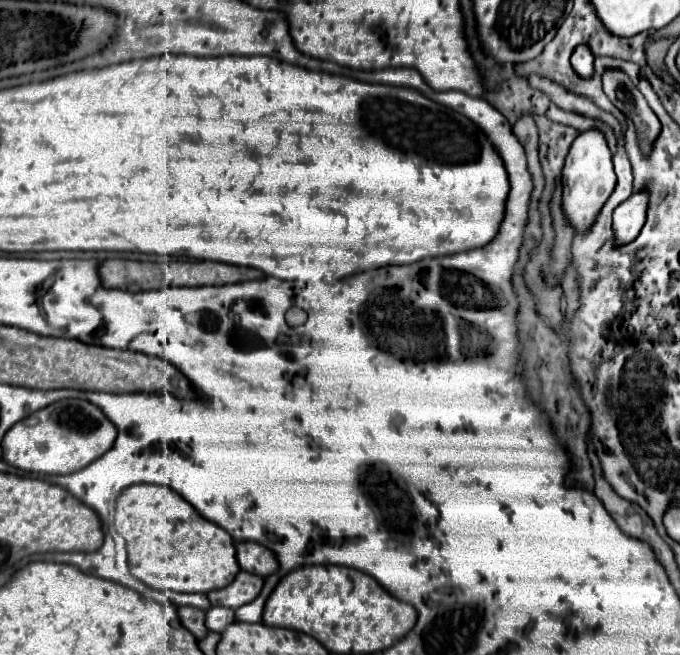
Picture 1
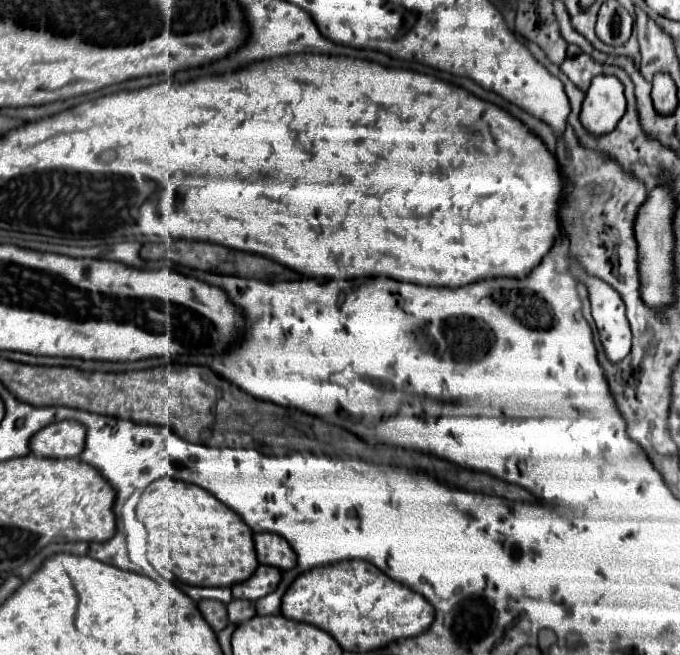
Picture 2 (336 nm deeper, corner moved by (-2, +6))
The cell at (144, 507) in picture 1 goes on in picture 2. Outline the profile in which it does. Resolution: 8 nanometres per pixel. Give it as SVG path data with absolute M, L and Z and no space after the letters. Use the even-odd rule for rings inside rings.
M168 476L156 480L142 494L136 512L148 530L148 560L156 570L170 570L180 582L192 586L234 586L250 578L258 566L250 526L234 510L196 484L186 484Z

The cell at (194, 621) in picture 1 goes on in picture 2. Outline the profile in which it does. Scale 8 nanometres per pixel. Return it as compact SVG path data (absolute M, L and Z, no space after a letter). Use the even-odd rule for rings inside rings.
M200 600L198 608L202 612L202 616L206 618L206 622L212 626L214 632L220 632L228 626L228 612L226 612L226 604L218 602L218 600Z

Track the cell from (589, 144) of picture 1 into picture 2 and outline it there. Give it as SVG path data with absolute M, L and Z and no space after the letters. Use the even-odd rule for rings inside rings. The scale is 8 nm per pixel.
M594 76L586 92L580 120L590 134L606 134L626 112L624 84L616 76Z

